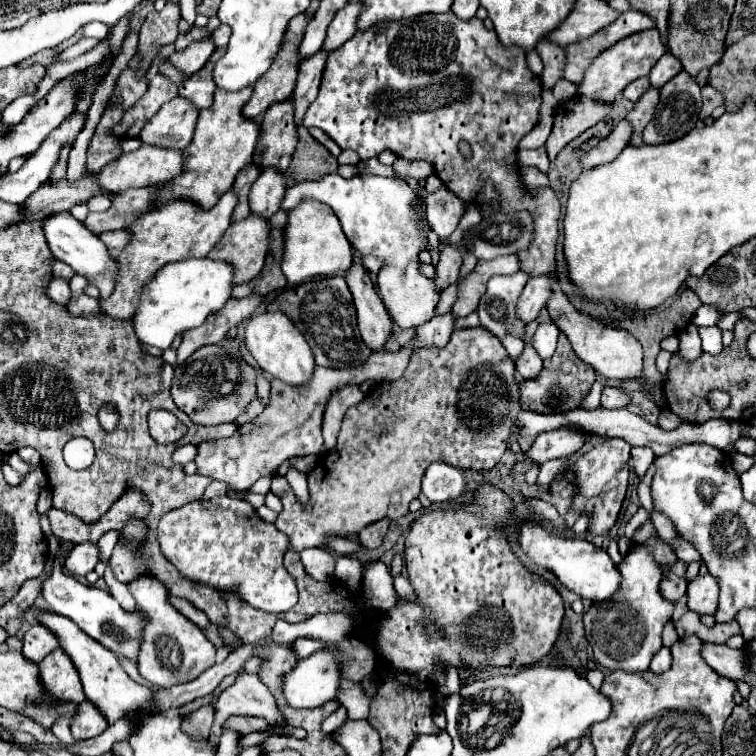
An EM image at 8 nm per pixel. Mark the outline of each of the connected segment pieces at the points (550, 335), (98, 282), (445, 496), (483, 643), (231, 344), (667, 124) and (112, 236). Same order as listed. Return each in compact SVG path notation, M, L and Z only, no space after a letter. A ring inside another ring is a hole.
M546 322L546 324L540 324L538 330L534 332L534 338L532 338L532 346L536 348L536 352L542 356L542 358L550 358L554 352L556 352L556 342L558 342L558 326L554 322Z
M96 276L94 280L92 280L92 284L94 286L98 286L100 288L100 296L103 299L110 298L110 292L112 292L112 288L114 288L114 282L112 282L112 278L110 276Z
M433 462L422 479L422 493L430 502L446 502L465 491L463 470L454 468L444 462Z
M484 484L474 492L474 498L472 498L470 504L460 506L456 510L430 510L430 512L422 514L418 520L412 522L412 530L406 538L404 560L406 560L408 580L410 580L410 584L416 592L416 600L398 598L398 604L392 610L388 610L386 616L382 618L380 628L378 628L378 636L376 636L376 642L374 642L374 650L378 652L378 656L382 656L394 670L406 672L406 674L416 674L416 678L424 678L424 682L428 682L428 680L432 682L436 664L448 664L448 666L454 666L454 668L460 668L460 670L466 670L466 668L476 666L476 664L482 664L488 670L490 668L506 668L506 666L508 668L524 668L524 666L532 666L532 664L540 662L552 650L554 642L558 640L560 622L562 622L562 616L564 616L562 596L556 592L556 588L548 580L540 578L534 572L528 572L528 568L514 556L510 542L508 542L508 534L502 528L508 520L514 520L514 510L516 510L516 504L512 502L512 498L506 492L502 492L496 486Z
M222 340L220 344L212 344L196 350L184 364L176 366L172 380L172 398L176 406L182 412L186 412L196 424L202 426L226 424L226 422L234 422L238 414L244 410L244 406L248 406L248 402L256 396L254 380L256 380L256 372L242 360L238 350L238 340ZM224 376L226 380L228 376L246 376L246 382L236 384L230 394L222 396L218 392L218 386L214 386L212 382L224 382Z
M682 70L668 84L662 86L656 114L654 114L652 122L644 128L644 144L664 144L664 142L672 142L672 140L682 138L686 132L690 132L694 128L700 108L702 108L700 86L694 82L694 78L688 72Z
M130 230L104 232L104 234L100 234L100 240L108 246L108 250L110 250L112 254L120 254L120 252L126 248L128 240L130 240Z

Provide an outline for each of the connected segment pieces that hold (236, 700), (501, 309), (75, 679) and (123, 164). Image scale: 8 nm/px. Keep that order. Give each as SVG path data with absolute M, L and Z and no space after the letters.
M240 672L238 680L218 696L216 718L214 718L212 732L210 732L212 744L218 744L222 722L232 714L258 716L258 718L268 720L268 724L272 726L286 724L286 718L282 710L276 706L272 692L260 682L256 674L248 674L248 672Z
M516 272L512 276L492 276L488 282L488 290L478 304L480 324L490 330L498 338L506 338L508 334L524 340L526 322L518 320L516 302L528 282L528 272Z
M56 648L52 654L48 654L48 658L40 662L40 678L46 690L60 700L70 702L86 700L76 666L74 662L70 662L68 654L64 654L64 650L60 648Z
M140 146L138 150L122 154L118 160L112 160L110 164L106 164L98 174L98 182L104 190L108 190L110 194L116 194L128 188L142 188L142 186L170 182L172 178L180 174L180 168L184 170L184 150L166 150L160 146Z

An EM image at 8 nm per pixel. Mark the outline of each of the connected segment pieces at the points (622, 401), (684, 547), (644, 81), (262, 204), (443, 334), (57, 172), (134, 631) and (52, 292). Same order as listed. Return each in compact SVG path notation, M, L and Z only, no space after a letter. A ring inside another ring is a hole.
M606 386L602 390L602 406L604 408L626 408L630 404L630 396L616 388L616 386Z
M678 538L678 542L674 542L672 548L674 548L678 560L684 560L684 562L700 562L702 560L700 552L696 552L696 548L682 538Z
M638 78L638 80L634 80L632 84L626 86L626 90L624 90L624 98L626 98L626 100L632 100L632 102L638 102L640 96L642 96L648 88L650 88L648 78Z
M264 170L250 190L250 212L270 218L280 210L286 192L284 172Z
M452 312L434 316L432 320L416 328L414 344L416 346L446 346L454 330L454 324L456 324L456 316Z
M64 148L62 154L60 154L60 160L56 164L56 168L52 170L52 178L50 180L62 180L66 176L66 156L68 156L68 150L70 148Z
M52 566L48 578L42 580L40 596L44 598L50 612L70 618L74 624L80 626L82 632L86 632L90 638L94 638L96 642L100 642L102 646L112 650L116 656L126 656L130 660L136 660L142 626L144 626L144 622L142 622L144 618L138 610L134 614L126 614L110 592L76 580L74 576L66 574L60 566Z
M52 278L52 282L50 282L50 286L48 286L46 292L48 292L48 296L50 296L52 300L56 300L58 304L68 304L70 298L72 298L72 292L70 292L68 282L64 282L64 280L60 280L60 278Z

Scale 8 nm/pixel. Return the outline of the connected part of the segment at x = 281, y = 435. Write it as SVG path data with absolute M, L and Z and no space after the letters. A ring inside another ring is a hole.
M410 342L400 348L400 352L372 352L366 364L352 370L332 370L316 366L314 376L304 386L288 386L286 382L272 380L270 402L264 412L248 424L238 426L236 434L230 438L210 440L198 444L196 466L198 474L210 476L214 480L222 480L238 490L248 490L262 476L276 476L276 470L294 456L318 454L322 440L322 414L330 394L344 384L362 384L364 380L392 382L398 380L410 360L412 346Z

